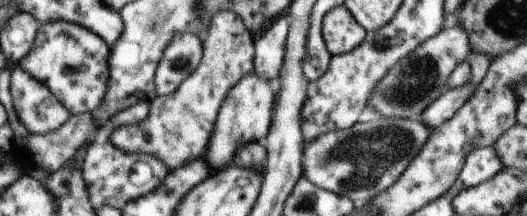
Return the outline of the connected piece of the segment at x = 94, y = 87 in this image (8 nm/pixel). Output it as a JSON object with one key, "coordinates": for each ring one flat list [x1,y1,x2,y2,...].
{"coordinates":[[63,20,44,23,33,49,19,65,39,80,71,114,94,112,103,105,109,83,110,47,98,35]]}

